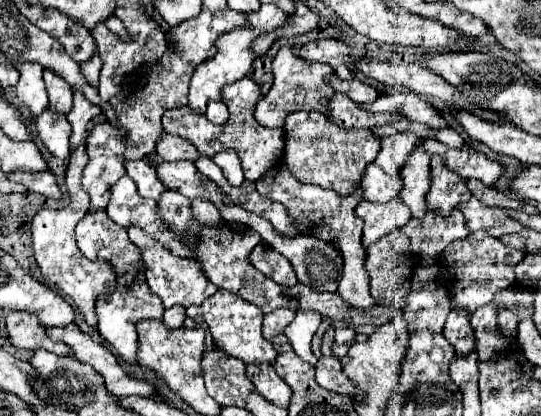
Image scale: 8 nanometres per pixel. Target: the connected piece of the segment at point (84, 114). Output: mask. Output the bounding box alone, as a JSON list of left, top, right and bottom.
[68,93,100,151]

